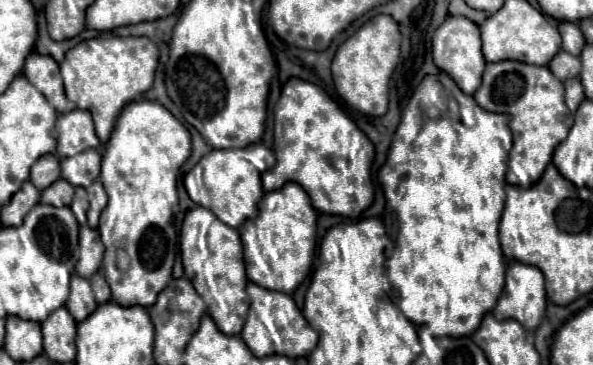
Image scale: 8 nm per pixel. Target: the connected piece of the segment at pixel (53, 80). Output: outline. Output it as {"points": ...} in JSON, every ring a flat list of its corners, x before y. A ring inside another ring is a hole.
{"points":[[32,53,28,57,28,61,24,63,22,73,56,109,56,119,58,114,72,111,72,109,68,109,70,101,64,95,64,85,62,85,62,75,60,75,58,63,52,57]]}

